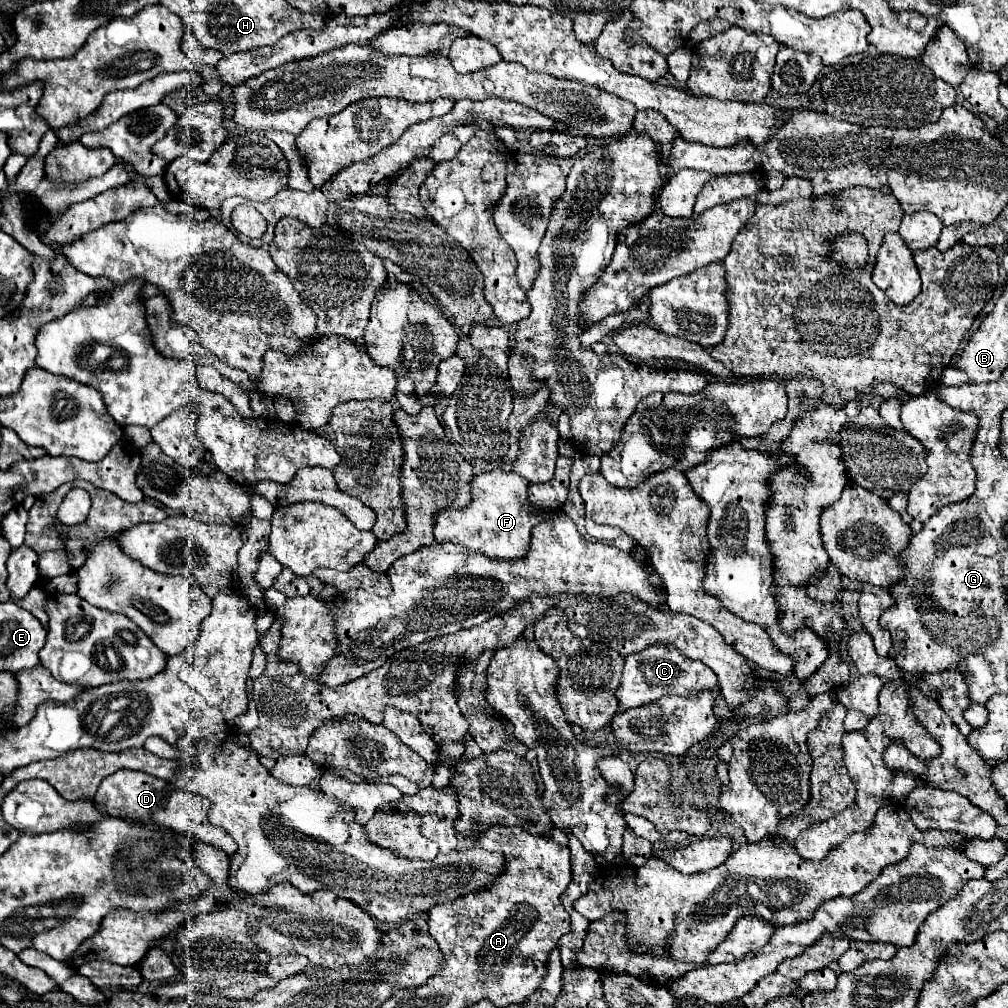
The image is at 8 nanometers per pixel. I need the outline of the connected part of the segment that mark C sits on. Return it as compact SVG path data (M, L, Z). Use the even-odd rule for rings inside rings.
M660 643L660 645L648 647L646 651L628 655L624 659L624 673L622 673L622 679L620 679L620 685L614 697L618 699L618 705L622 705L624 709L632 709L632 707L654 703L662 695L696 695L704 689L710 689L718 695L714 711L724 719L732 719L732 711L728 709L724 697L720 695L718 677L714 675L714 671L694 659L686 659L686 655L670 647L670 643Z

